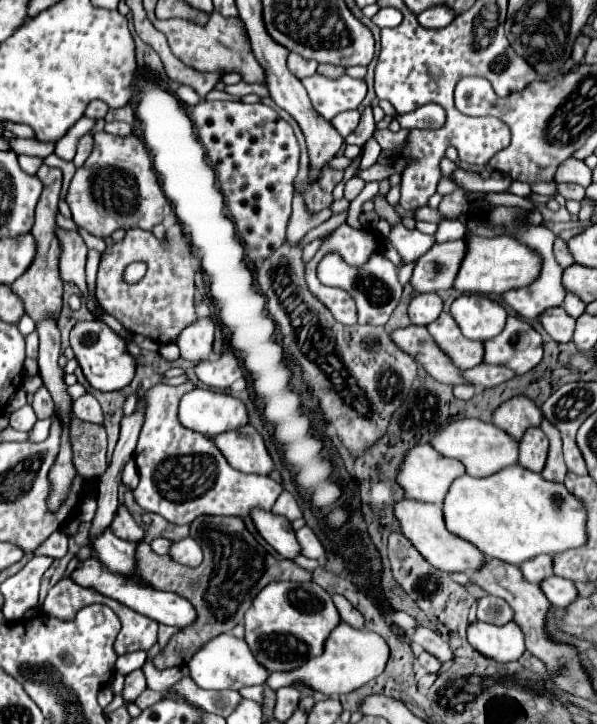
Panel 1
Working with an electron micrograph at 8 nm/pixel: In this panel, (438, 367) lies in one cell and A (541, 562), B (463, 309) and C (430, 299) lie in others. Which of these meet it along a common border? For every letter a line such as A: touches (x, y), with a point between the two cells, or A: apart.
A: apart
B: apart
C: touches (418, 324)

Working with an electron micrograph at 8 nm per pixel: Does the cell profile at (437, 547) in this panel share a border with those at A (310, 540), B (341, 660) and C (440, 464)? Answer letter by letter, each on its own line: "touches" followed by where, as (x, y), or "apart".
A: apart
B: apart
C: touches (424, 502)

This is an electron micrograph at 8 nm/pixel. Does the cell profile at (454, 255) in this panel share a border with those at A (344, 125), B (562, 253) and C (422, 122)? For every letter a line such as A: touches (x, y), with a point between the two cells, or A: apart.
A: apart
B: apart
C: apart

